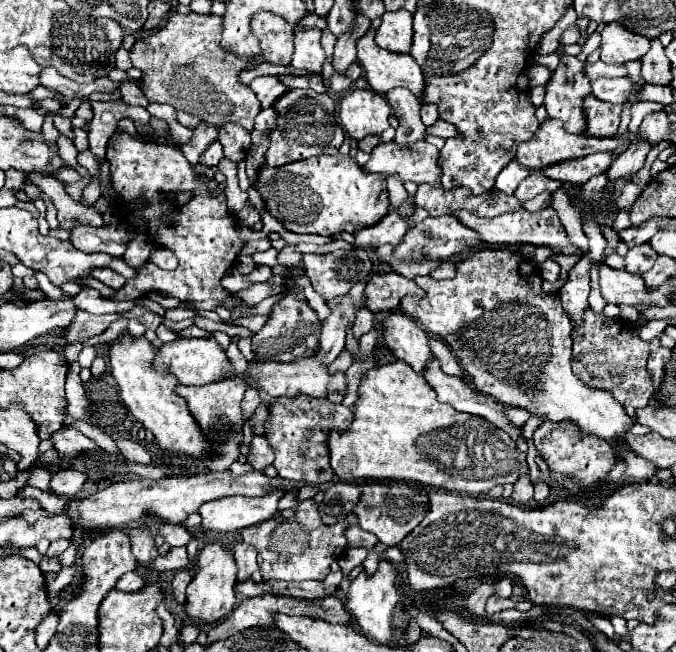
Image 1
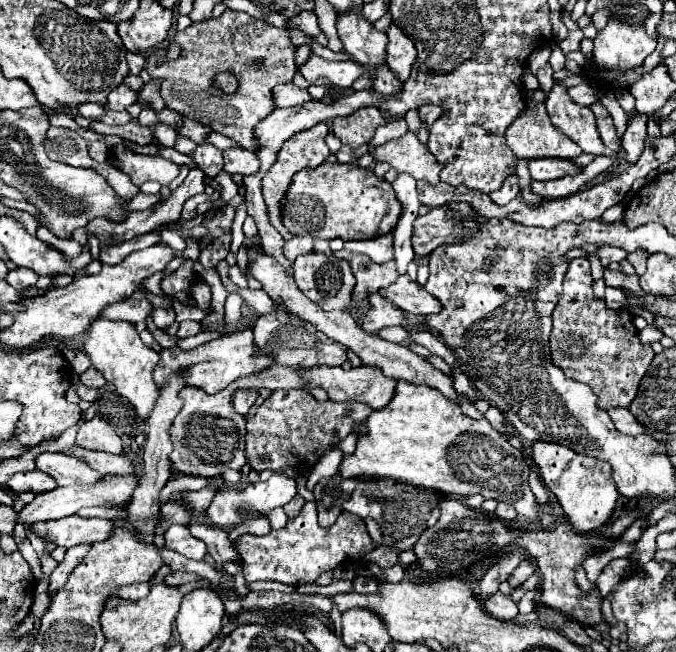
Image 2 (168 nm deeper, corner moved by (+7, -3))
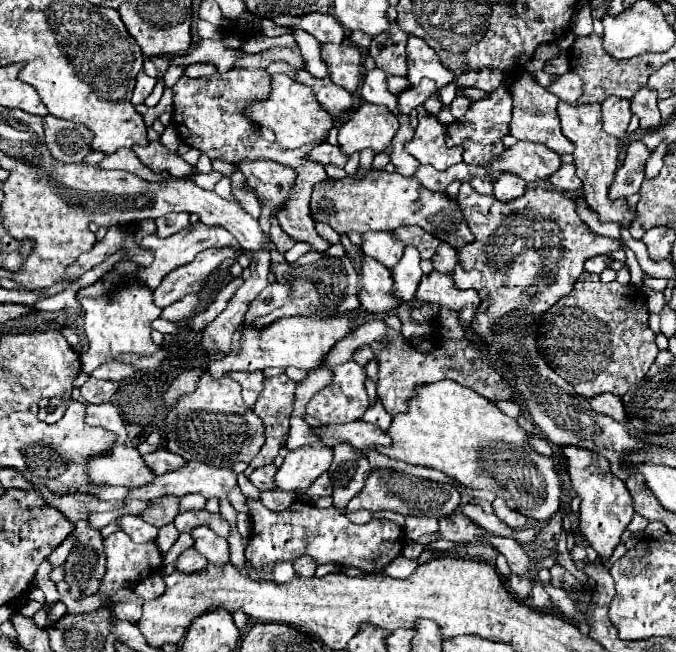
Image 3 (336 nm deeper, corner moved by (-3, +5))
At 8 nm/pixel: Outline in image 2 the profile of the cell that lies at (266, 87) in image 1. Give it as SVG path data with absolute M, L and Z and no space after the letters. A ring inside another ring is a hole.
M293 82L275 86L275 88L273 88L273 96L275 96L275 104L281 106L281 108L287 108L287 106L301 106L301 104L313 100L307 90L297 88Z

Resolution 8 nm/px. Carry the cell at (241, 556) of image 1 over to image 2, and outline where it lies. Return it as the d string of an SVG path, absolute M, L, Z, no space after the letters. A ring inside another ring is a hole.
M193 522L187 528L195 538L199 538L199 540L203 540L207 544L207 552L217 562L217 568L221 568L223 562L235 562L237 552L233 548L233 544L229 542L225 530L209 526L205 522Z

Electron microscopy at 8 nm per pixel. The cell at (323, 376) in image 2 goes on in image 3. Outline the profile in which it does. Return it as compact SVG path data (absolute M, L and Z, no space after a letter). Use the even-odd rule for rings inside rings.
M439 310L437 324L445 328L445 332L437 338L437 346L431 354L423 354L415 350L399 332L389 330L381 341L385 347L376 355L378 362L377 396L389 414L397 414L407 410L407 400L415 396L415 386L437 382L437 380L455 380L465 388L475 390L477 394L489 400L509 400L513 390L501 378L501 374L489 366L489 358L481 356L481 348L477 338L461 326L457 314L453 310Z

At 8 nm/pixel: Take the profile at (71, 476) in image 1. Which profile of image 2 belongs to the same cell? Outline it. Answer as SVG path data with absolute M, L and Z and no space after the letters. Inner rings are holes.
M33 470L33 472L13 474L5 486L11 488L13 492L49 492L49 490L57 488L57 482L53 478L49 478L47 474Z

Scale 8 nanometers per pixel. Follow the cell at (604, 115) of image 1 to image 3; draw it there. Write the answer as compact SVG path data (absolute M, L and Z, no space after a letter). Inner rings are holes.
M609 96L603 100L601 108L603 108L603 130L615 138L625 138L631 120L629 100Z

